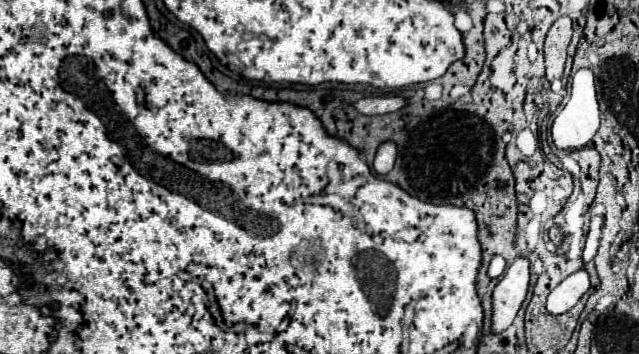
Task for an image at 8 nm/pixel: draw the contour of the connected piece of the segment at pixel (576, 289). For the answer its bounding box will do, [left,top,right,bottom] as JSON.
[559,270,589,314]

